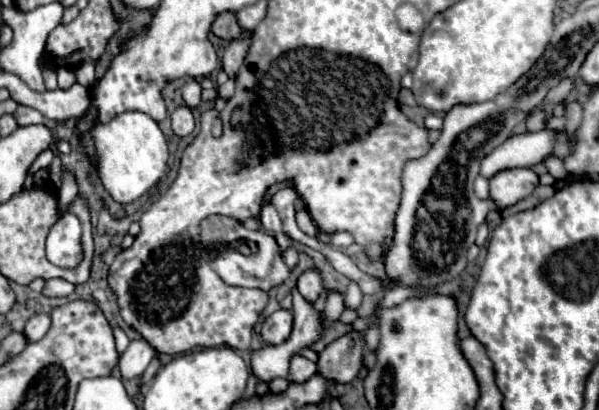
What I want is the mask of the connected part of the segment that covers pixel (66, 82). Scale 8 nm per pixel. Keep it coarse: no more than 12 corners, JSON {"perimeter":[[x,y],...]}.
{"perimeter":[[57,69],[59,89],[69,89],[75,83],[71,69]]}

